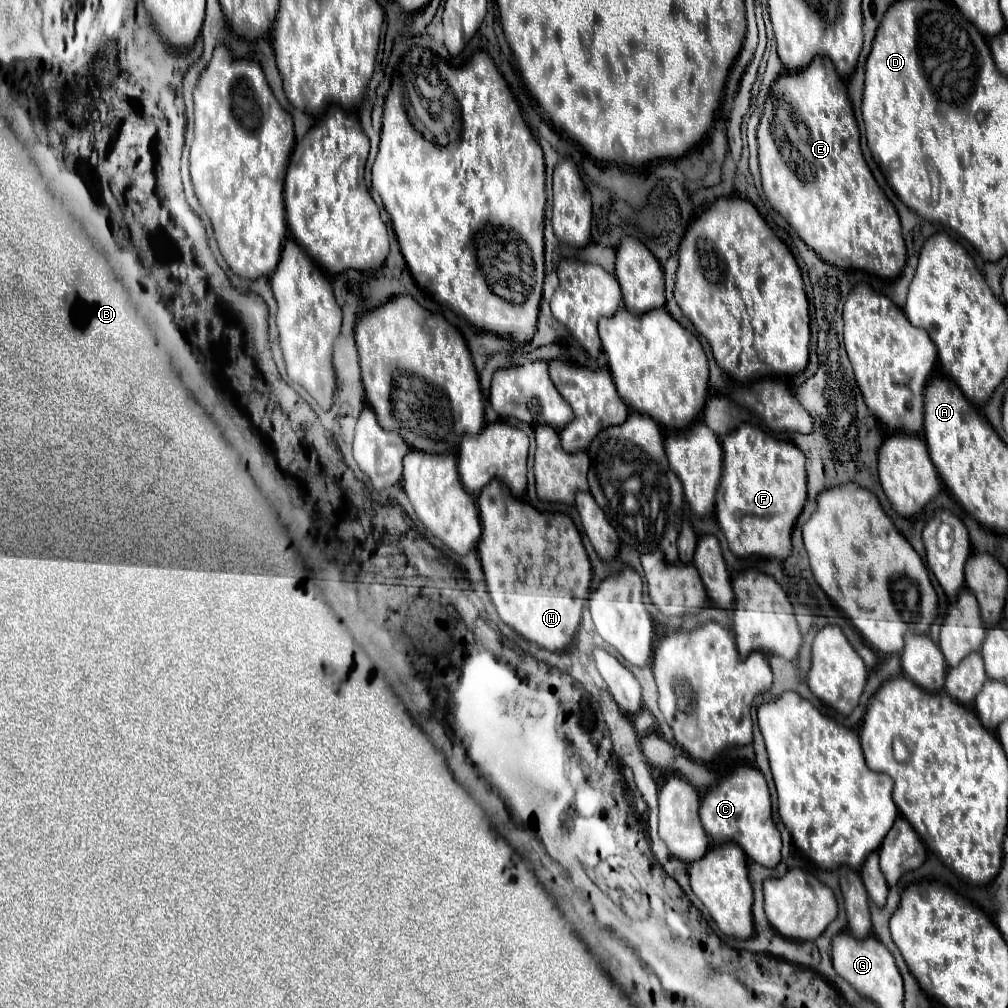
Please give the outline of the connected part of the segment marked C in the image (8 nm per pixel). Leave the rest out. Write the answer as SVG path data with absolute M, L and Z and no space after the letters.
M740 767L734 775L714 785L700 805L700 819L704 831L714 843L736 841L750 861L756 861L764 867L776 867L780 863L782 839L772 821L772 801L766 779L758 769Z

